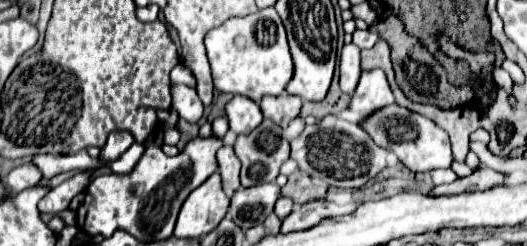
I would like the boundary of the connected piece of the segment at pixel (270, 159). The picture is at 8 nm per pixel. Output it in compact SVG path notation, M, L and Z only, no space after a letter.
M264 120L260 128L238 136L234 152L242 162L242 186L254 186L276 180L280 166L290 158L290 142L278 124Z

